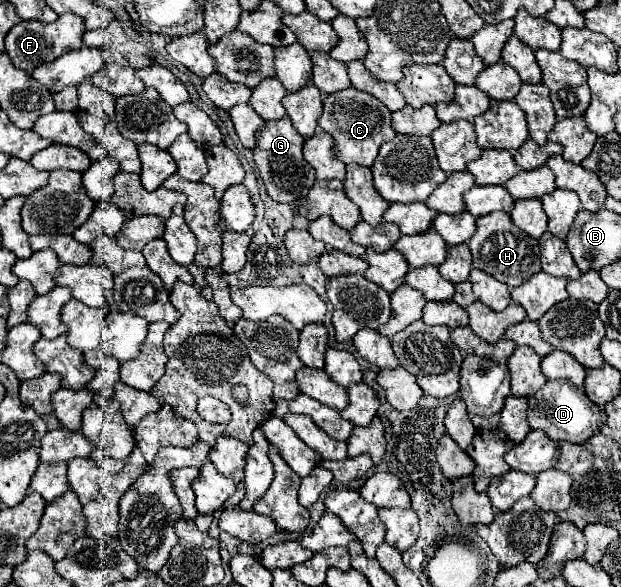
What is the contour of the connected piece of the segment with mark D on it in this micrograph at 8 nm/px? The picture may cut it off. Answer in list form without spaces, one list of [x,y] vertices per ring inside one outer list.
[[[549,380],[529,398],[527,422],[533,430],[543,430],[555,442],[583,444],[601,430],[601,424],[605,424],[605,410],[593,404],[581,388],[575,388],[567,380]]]

